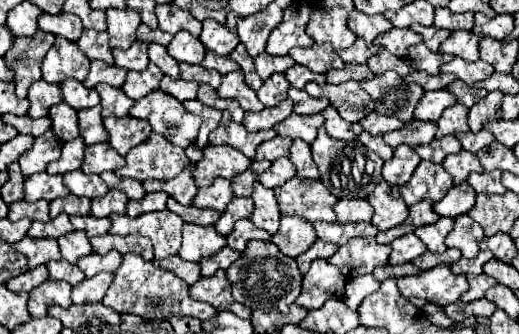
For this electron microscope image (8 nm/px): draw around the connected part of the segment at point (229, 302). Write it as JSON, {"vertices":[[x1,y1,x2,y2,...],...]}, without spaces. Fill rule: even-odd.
{"vertices":[[225,270,215,272,213,276,199,278,193,286,189,286,189,294,193,300,203,300,213,304,217,310,229,310,239,318,251,318,251,310,245,308,241,312,241,304,237,304,231,296,231,284,225,276]]}

